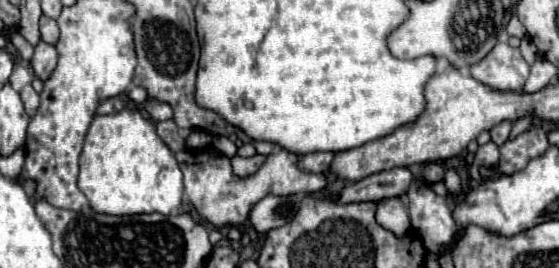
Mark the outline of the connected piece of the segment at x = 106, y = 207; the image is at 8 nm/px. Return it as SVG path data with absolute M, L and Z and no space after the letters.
M119 94L119 98L125 102L123 110L115 114L95 116L89 126L83 152L79 158L79 190L87 196L91 208L101 214L115 214L115 216L145 214L145 212L171 214L175 208L179 208L183 198L183 176L179 164L175 162L175 156L169 150L169 146L159 138L157 122L145 118L137 108L137 104L129 98L129 94Z

